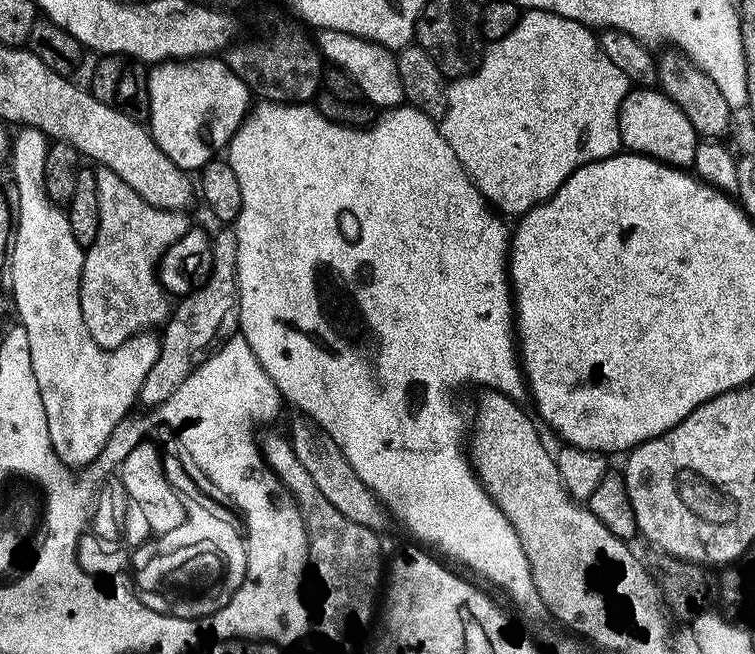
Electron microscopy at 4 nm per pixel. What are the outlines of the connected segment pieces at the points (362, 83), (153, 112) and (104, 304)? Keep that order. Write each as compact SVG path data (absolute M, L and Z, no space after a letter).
M333 28L317 31L315 35L314 43L319 55L327 63L329 60L330 63L337 64L342 71L348 72L349 78L360 87L359 95L369 105L377 109L380 107L380 110L387 110L401 107L405 103L402 78L398 78L396 56L389 49L383 48L372 40L363 40L360 36L339 32Z
M220 58L165 60L148 74L148 120L154 142L174 166L192 174L227 149L232 135L250 111L250 89Z
M97 167L95 174L98 182L98 238L94 238L84 254L80 305L82 322L90 338L94 338L99 348L111 350L125 344L134 334L132 300L140 304L155 302L156 269L162 254L188 232L190 221L184 212L150 206L150 202L134 194L114 170Z

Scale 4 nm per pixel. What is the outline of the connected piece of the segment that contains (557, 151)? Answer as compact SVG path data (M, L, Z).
M525 11L521 15L518 26L514 26L514 30L506 34L506 38L493 40L487 47L484 57L478 60L468 75L453 79L447 85L448 109L444 112L444 119L439 121L438 127L444 133L450 150L458 154L458 162L462 162L462 166L476 183L476 189L482 193L485 200L490 202L491 207L505 217L519 218L530 211L534 205L543 204L545 200L550 199L560 189L562 182L566 182L566 178L570 178L570 174L574 174L574 170L578 170L583 164L604 160L607 156L617 155L621 151L620 107L628 97L630 83L626 74L610 62L610 58L600 47L597 33L589 25L579 24L577 20L570 18L562 18L553 12Z

